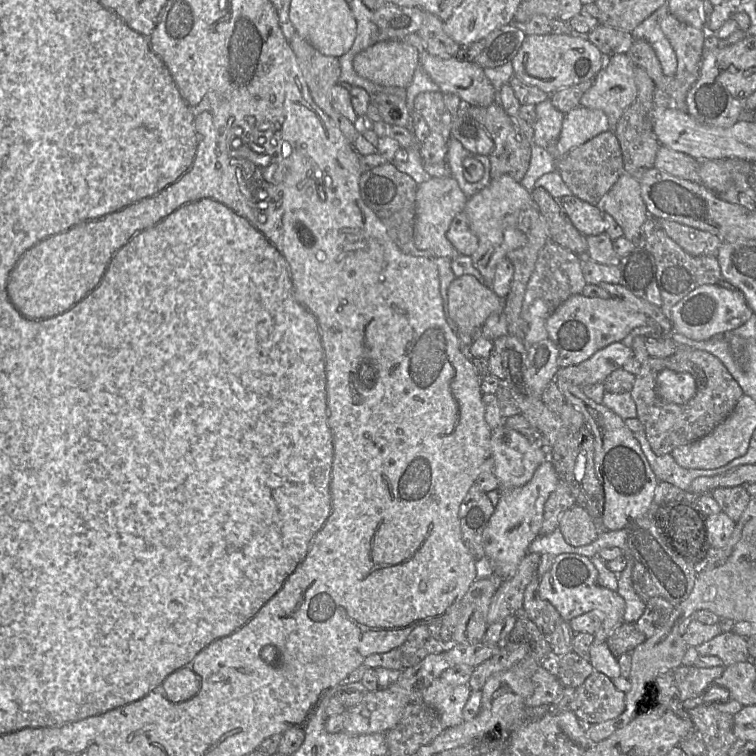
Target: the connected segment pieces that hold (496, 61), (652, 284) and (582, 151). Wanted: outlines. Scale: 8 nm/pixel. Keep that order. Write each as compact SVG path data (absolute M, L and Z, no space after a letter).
M515 22L499 27L484 38L485 47L475 63L485 69L512 62L526 36Z
M635 247L620 259L620 282L635 296L655 306L662 306L662 297L656 280L656 262L644 247Z
M605 131L572 149L557 160L557 169L574 196L592 205L600 205L604 195L624 172L622 151L614 131Z

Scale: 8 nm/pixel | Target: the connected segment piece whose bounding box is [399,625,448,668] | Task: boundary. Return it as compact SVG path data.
M426 625L414 628L406 641L399 647L402 654L403 668L410 668L431 654L446 651L448 645L434 639Z

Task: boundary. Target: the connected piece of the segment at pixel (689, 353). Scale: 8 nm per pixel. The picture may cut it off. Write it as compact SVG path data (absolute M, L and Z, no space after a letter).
M678 346L674 354L666 358L649 358L644 364L641 364L639 373L635 376L633 388L630 391L636 405L637 418L644 426L646 438L653 452L658 455L671 453L675 448L692 443L711 433L719 424L721 424L733 411L737 402L743 395L743 391L736 380L731 376L722 362L708 352L695 350L687 346Z

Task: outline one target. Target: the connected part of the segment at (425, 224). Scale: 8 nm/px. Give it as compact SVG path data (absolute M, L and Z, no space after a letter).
M452 176L431 177L418 186L414 223L414 244L419 250L427 250L434 257L456 258L460 253L448 241L446 233L453 218L464 210L467 197Z

